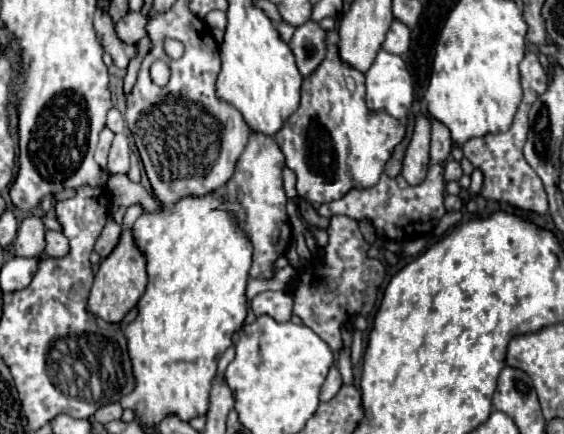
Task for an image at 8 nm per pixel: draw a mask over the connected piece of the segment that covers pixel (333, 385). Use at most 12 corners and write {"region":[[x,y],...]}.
{"region":[[331,366],[321,386],[321,402],[339,392],[343,380],[337,366]]}

